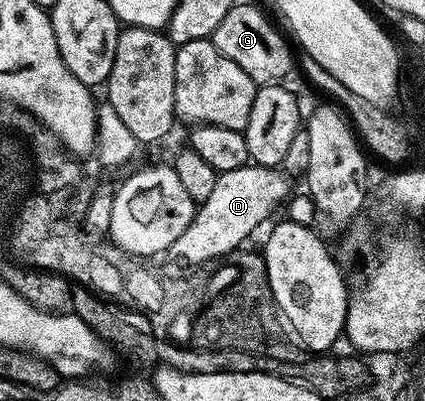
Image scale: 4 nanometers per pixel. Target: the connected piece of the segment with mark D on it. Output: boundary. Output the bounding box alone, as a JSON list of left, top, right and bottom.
[166,165,293,269]

